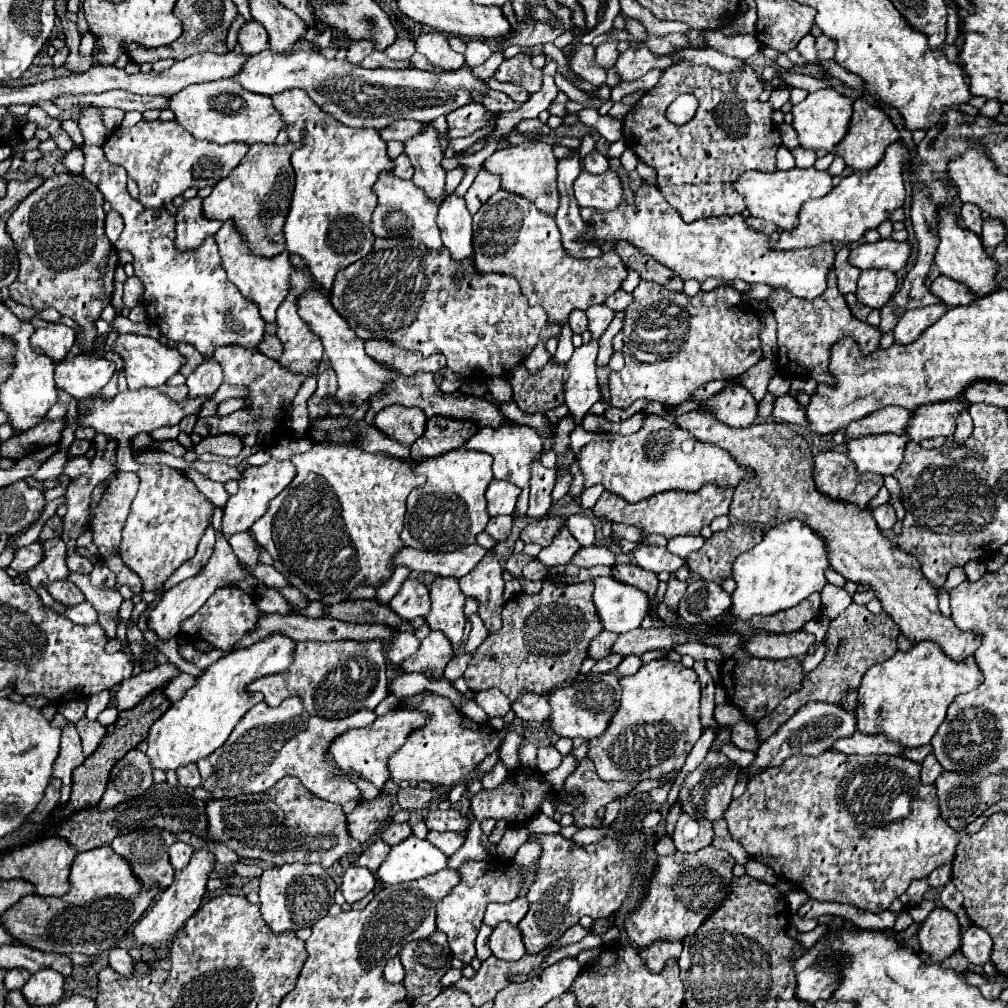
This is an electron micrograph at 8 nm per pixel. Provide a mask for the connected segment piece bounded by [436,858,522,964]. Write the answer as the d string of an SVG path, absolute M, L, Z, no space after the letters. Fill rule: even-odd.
M492 859L492 862L465 862L458 871L462 874L462 880L454 892L450 892L436 908L436 926L440 932L448 936L448 942L452 946L452 952L458 960L470 962L474 958L474 940L482 924L484 910L490 902L508 902L514 900L520 892L520 868L514 864L504 865L499 859Z

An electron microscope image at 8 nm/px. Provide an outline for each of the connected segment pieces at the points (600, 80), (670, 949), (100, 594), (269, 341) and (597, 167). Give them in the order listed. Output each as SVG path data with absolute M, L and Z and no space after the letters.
M576 44L576 52L572 52L570 68L596 86L604 86L604 82L606 82L606 70L596 66L594 46L590 46L590 44Z
M654 942L646 950L640 950L640 958L646 962L652 974L660 974L668 960L678 960L682 952L680 942Z
M72 572L68 576L70 582L74 582L86 596L86 600L104 616L108 618L116 618L116 622L120 624L122 618L120 618L120 604L122 604L122 596L118 590L110 590L110 588L94 588L90 584L90 578L86 574L78 574L78 572Z
M270 334L264 336L264 342L258 346L258 350L260 350L264 356L272 358L272 360L278 360L278 358L282 356L282 352L284 352L280 340L278 340L276 336L270 336Z
M592 150L588 156L584 156L584 168L590 170L592 174L602 174L602 172L610 170L610 162L598 150Z

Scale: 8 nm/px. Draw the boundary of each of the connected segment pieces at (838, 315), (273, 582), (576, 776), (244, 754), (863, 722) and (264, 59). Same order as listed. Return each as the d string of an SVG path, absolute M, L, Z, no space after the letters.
M830 272L828 288L816 300L800 300L786 292L784 288L776 288L776 292L766 298L768 306L776 318L778 332L778 368L786 376L810 376L816 382L830 382L828 362L830 362L830 346L842 338L852 336L864 354L874 352L880 344L880 328L870 326L868 322L856 320L852 316L844 294L836 286L836 274Z
M258 564L254 570L250 570L248 568L248 572L252 572L262 584L266 584L266 586L274 586L274 588L286 588L286 586L290 586L288 584L288 578L286 576L282 576L276 568L272 568L272 566L264 566L264 564Z
M584 758L584 760L580 760L576 772L572 776L568 776L568 780L564 782L564 790L566 790L566 794L578 790L586 796L587 813L579 813L576 808L572 813L573 823L579 828L598 828L603 821L596 815L598 808L606 806L608 802L612 802L618 796L626 796L630 792L630 786L622 784L622 782L604 782L604 780L600 780L596 776L594 764Z
M286 698L284 704L270 708L264 702L256 704L244 718L236 724L230 738L204 760L198 760L202 788L206 788L212 798L234 798L240 794L264 792L272 788L284 776L296 776L302 784L322 800L346 804L352 798L360 798L358 788L344 780L344 776L332 776L332 760L328 760L328 744L336 736L350 728L370 726L376 720L374 712L356 712L340 720L316 718L304 712L300 698Z
M918 642L910 650L898 650L892 658L868 668L858 688L858 730L862 734L884 734L888 740L898 742L904 748L916 748L930 744L938 726L946 718L946 710L958 694L964 694L980 684L982 672L968 656L962 662L944 656L934 642Z
M310 28L304 40L296 46L296 52L288 58L278 56L270 50L248 56L242 70L232 80L236 80L248 92L268 96L290 88L302 88L324 112L332 114L342 124L378 130L400 118L412 118L428 124L438 116L448 116L456 108L470 104L474 90L490 90L486 80L474 76L472 68L468 66L436 74L418 68L366 70L356 64L350 64L348 60L326 60L322 54L316 54L310 48L310 40L314 40L314 34L316 32Z

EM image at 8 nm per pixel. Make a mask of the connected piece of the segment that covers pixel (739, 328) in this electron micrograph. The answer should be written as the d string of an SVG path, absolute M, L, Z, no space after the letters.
M640 282L634 290L634 302L624 310L626 316L624 316L624 326L622 326L622 332L624 332L624 360L626 360L626 366L620 370L620 372L612 372L610 374L610 394L612 394L612 400L610 400L610 406L620 406L620 408L628 408L632 402L638 399L644 400L656 400L656 402L662 402L662 404L670 404L670 406L676 406L676 404L682 404L686 400L692 398L692 394L706 386L708 382L712 380L732 380L732 378L738 378L740 374L744 374L750 366L758 364L760 358L762 358L762 350L760 350L760 332L762 328L766 326L760 318L760 314L756 310L752 310L744 300L742 300L742 294L734 288L714 288L710 292L698 292L696 296L686 296L684 292L672 292L672 290L666 290L664 286L660 284L652 284L652 282Z

